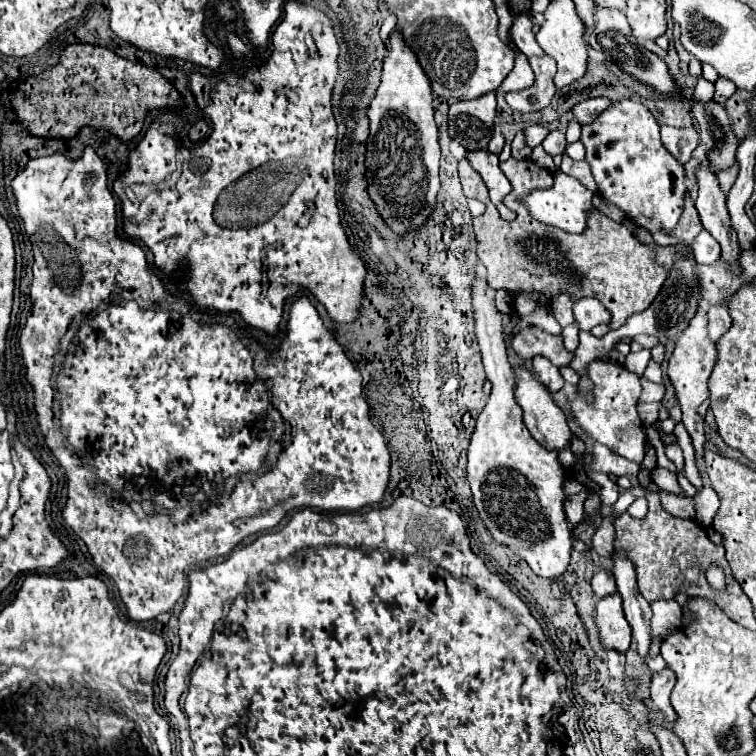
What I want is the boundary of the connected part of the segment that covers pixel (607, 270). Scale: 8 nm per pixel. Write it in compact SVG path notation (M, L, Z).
M468 159L458 163L460 183L468 199L478 199L486 205L486 213L474 217L474 233L478 243L478 259L486 267L488 283L492 289L506 289L514 297L514 309L520 317L532 315L536 309L550 305L556 295L566 291L574 301L582 297L598 299L610 311L610 329L618 329L634 313L650 307L654 297L660 293L666 271L654 265L654 253L642 245L622 223L608 219L604 213L594 211L588 219L588 231L574 235L550 225L542 225L530 217L522 205L522 197L534 189L550 189L554 179L552 173L532 159L516 161L508 159L500 163L502 173L512 183L512 193L506 197L508 207L516 207L518 219L512 223L498 215L498 209L488 199L488 189L480 173L470 165Z

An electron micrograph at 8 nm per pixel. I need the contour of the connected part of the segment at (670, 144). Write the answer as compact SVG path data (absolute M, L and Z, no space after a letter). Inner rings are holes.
M662 125L662 143L680 163L688 163L692 157L692 151L700 143L698 127L694 125L686 129L676 129L670 125Z

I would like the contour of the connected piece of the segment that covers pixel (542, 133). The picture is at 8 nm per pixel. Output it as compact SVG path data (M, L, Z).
M530 125L530 127L524 129L524 133L526 133L526 139L528 139L528 145L536 147L544 141L544 137L548 135L548 129L542 127L542 125Z

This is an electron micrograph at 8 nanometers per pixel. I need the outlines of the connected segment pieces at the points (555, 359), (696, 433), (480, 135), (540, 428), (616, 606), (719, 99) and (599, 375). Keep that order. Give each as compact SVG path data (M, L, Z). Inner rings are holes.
M522 327L512 337L512 349L522 361L532 361L540 355L550 359L558 369L568 365L572 359L572 353L568 353L562 345L562 337L550 335L540 327Z
M698 307L696 315L690 319L690 325L682 331L682 335L674 347L674 353L670 357L670 365L668 365L668 375L670 375L670 381L676 389L676 395L678 395L680 407L682 407L682 423L692 437L692 443L696 449L696 463L698 463L702 473L704 473L702 453L704 453L704 439L706 437L704 437L704 417L700 417L696 409L702 405L702 401L708 399L708 377L710 377L714 361L716 361L714 343L710 341L708 333L706 333L706 313L708 313L708 309Z
M486 93L472 101L450 105L450 137L466 151L488 149L492 139L492 121L496 117L496 93Z
M516 369L514 371L516 375L516 401L518 405L522 407L524 411L524 425L528 427L528 431L532 433L532 437L544 447L544 449L550 449L550 451L562 451L562 449L568 449L570 443L572 443L572 431L566 423L566 415L564 411L552 401L552 395L546 391L544 385L538 383L538 379L526 371L526 369Z
M618 593L602 597L598 601L596 607L596 627L598 627L598 639L600 645L610 651L618 651L618 653L626 653L630 647L630 625L624 619L624 611L622 611L622 599Z
M720 77L720 79L716 81L716 91L714 91L714 97L712 97L712 99L714 99L716 103L724 105L724 103L726 103L726 99L728 99L734 91L736 91L736 85L734 85L732 81L728 81L728 79L722 79L722 77Z
M592 361L588 365L588 375L594 383L594 405L588 407L578 395L570 401L570 409L578 421L578 425L594 439L606 445L612 453L640 463L644 457L644 445L646 445L646 433L642 427L642 421L638 417L636 405L640 395L640 377L632 371L628 371L624 365L616 363L604 363L604 361Z

